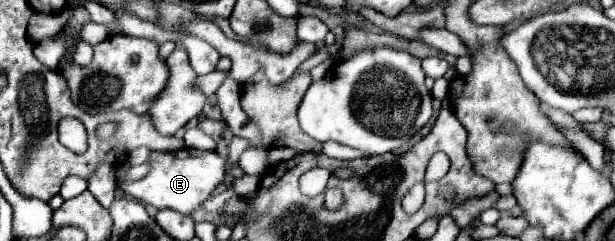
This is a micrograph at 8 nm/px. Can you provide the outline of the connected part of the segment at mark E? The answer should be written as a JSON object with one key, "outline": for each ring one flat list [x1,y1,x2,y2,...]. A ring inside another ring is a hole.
{"outline":[[179,149,173,153,153,151,148,159,151,162,151,171,137,181,127,181,125,175,129,171,129,163,123,163,115,169,119,189,125,195,131,195,147,205,161,209,175,209,179,213,191,213,199,205,205,203,205,199,211,195,211,191,221,183,225,177,225,159,219,157,215,151,195,151,195,149]]}

